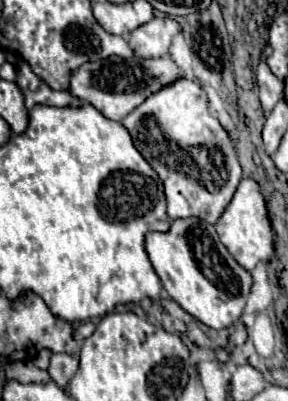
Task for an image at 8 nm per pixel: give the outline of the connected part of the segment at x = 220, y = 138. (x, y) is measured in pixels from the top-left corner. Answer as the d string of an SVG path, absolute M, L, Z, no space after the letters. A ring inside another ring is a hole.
M178 78L172 84L162 86L158 92L148 96L138 108L134 108L122 122L134 146L144 154L144 158L154 166L164 182L164 192L168 198L168 216L178 218L200 218L204 222L216 224L226 206L230 204L240 180L242 166L236 156L236 148L216 116L208 110L208 96L200 82ZM194 148L206 148L210 152L210 182L200 182L190 178L186 172L194 164Z

